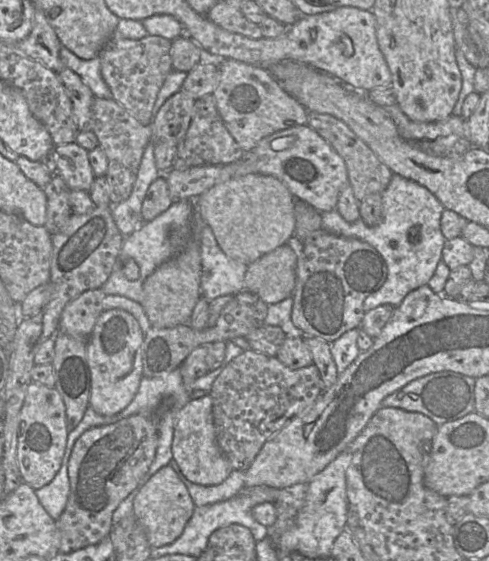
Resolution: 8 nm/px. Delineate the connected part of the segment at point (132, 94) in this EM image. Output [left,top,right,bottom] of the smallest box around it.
[98,34,174,124]

